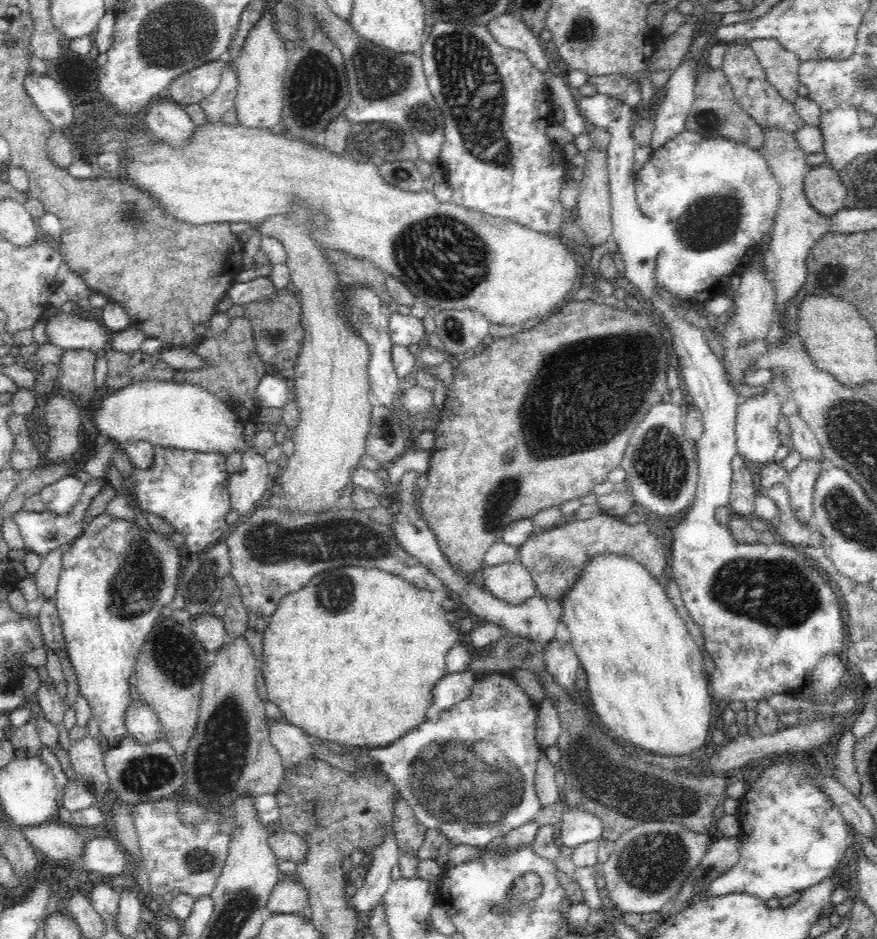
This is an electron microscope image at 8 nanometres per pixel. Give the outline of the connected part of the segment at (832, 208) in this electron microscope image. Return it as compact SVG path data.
M827 162L809 169L805 174L803 187L808 202L822 216L832 216L845 207L847 188L839 172Z

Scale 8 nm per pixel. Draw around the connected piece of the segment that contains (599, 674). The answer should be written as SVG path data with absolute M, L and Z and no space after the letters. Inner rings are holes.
M598 555L587 564L586 570L576 580L576 584L563 596L561 616L559 620L567 626L570 632L569 642L574 653L578 655L581 667L584 668L587 677L587 689L590 691L590 702L598 722L610 734L616 738L624 738L626 742L632 742L640 748L652 750L656 754L666 756L690 755L692 751L702 748L706 744L708 732L710 732L710 714L712 714L712 695L709 689L710 674L704 670L704 652L696 646L686 623L676 611L662 584L660 584L649 572L635 560L618 555Z

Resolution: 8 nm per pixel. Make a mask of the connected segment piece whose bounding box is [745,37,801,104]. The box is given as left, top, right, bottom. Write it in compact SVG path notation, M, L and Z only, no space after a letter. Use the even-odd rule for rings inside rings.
M775 38L750 40L745 42L756 53L768 83L778 89L780 95L792 104L798 96L799 64L801 60L796 53L783 48Z

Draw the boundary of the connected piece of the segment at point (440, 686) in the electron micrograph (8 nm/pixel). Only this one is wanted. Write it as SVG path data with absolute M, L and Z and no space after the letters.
M469 669L455 673L448 672L434 687L432 694L434 706L438 706L438 710L446 712L452 708L453 704L466 700L471 695L472 687L475 686L479 676Z

